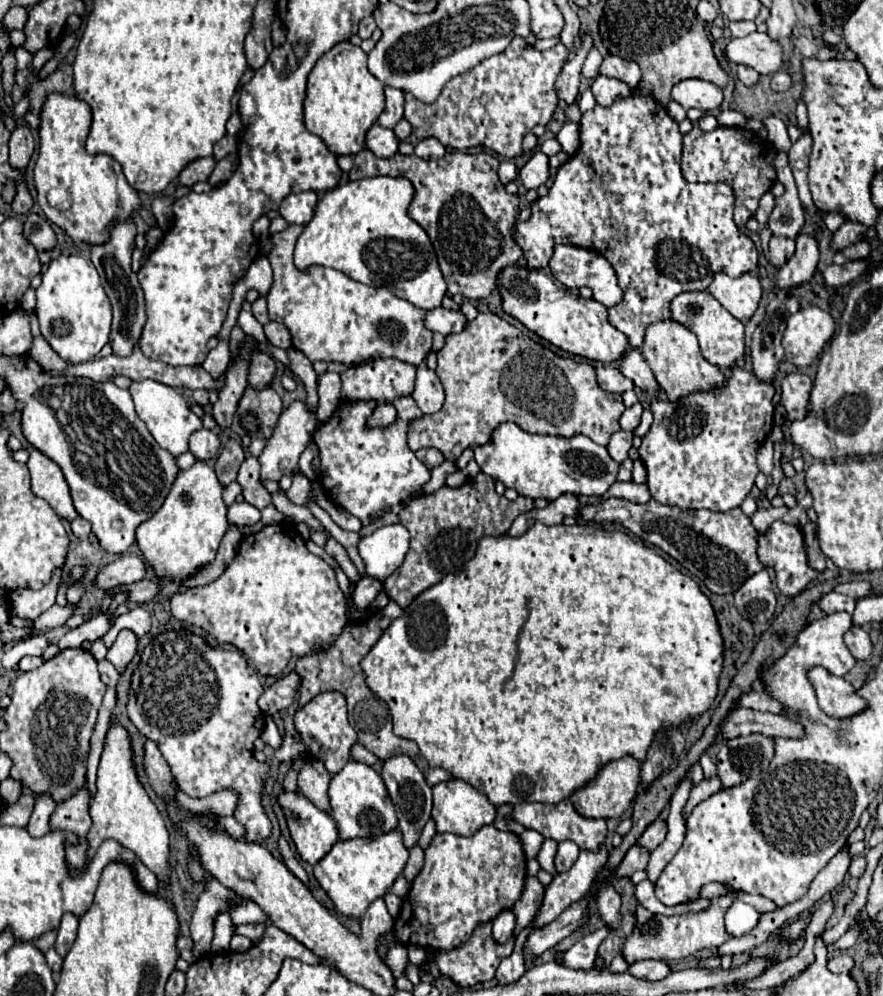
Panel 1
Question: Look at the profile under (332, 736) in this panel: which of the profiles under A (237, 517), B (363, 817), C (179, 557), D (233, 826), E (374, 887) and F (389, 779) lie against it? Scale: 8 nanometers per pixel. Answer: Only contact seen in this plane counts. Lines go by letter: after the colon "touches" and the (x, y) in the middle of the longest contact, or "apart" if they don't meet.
A: apart
B: touches (341, 768)
C: apart
D: apart
E: apart
F: apart

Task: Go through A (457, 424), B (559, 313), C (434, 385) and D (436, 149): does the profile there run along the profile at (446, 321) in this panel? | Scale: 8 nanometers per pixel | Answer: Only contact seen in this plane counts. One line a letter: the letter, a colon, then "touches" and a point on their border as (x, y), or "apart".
A: touches (456, 332)
B: apart
C: apart
D: apart

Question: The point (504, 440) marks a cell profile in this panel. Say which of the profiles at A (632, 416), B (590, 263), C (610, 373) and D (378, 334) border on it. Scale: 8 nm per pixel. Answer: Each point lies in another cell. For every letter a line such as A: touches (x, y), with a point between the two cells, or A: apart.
A: apart
B: apart
C: apart
D: apart

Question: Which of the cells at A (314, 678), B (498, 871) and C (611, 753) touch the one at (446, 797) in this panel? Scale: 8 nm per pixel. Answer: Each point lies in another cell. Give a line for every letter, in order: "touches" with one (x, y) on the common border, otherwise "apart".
A: touches (442, 782)
B: touches (464, 836)
C: touches (476, 789)

